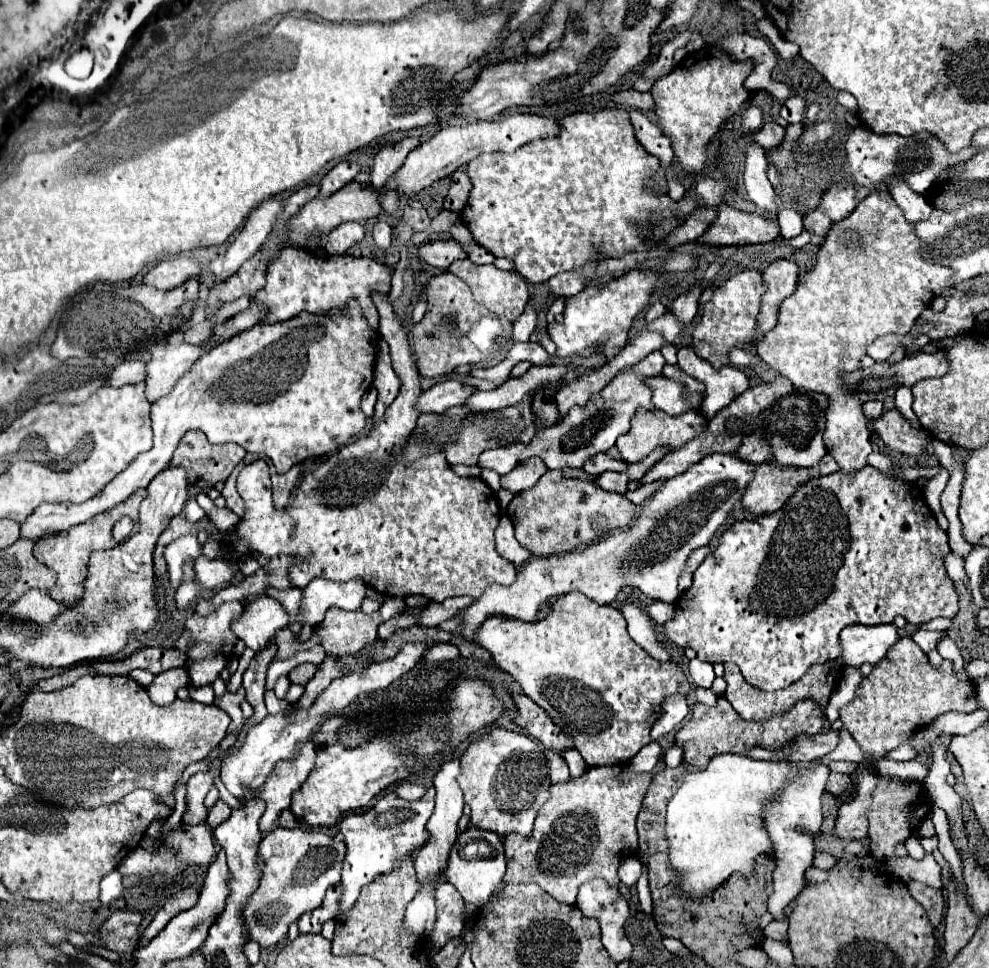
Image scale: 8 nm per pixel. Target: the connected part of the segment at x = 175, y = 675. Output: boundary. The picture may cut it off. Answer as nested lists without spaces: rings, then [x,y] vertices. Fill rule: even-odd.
[[[180,667],[156,675],[152,685],[146,687],[146,691],[156,705],[170,705],[176,699],[176,691],[186,685],[188,685],[188,673],[184,667]]]

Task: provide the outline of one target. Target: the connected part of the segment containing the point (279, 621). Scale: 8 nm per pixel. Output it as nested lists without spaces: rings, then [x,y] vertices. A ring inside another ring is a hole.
[[[260,595],[244,609],[242,617],[232,623],[232,631],[246,643],[248,649],[258,653],[266,647],[270,637],[276,635],[276,631],[288,625],[290,613],[282,607],[282,603],[274,597]]]

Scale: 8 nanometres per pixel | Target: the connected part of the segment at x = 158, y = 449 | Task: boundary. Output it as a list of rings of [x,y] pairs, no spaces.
[[[352,301],[348,305],[346,311],[338,311],[338,313],[332,313],[332,315],[310,315],[310,313],[300,313],[298,317],[294,319],[288,319],[288,321],[282,321],[282,323],[274,323],[274,325],[268,325],[268,323],[258,323],[254,327],[250,327],[248,331],[242,331],[238,333],[236,337],[228,339],[226,343],[220,343],[216,347],[212,347],[200,361],[196,361],[190,371],[186,375],[182,375],[176,383],[176,387],[160,397],[156,403],[152,403],[152,429],[154,429],[154,447],[142,455],[138,455],[116,479],[112,479],[112,483],[108,483],[108,487],[104,487],[100,493],[96,493],[92,499],[84,501],[84,503],[42,503],[24,523],[22,523],[22,537],[30,537],[30,539],[36,539],[40,537],[44,531],[64,531],[64,529],[70,529],[72,525],[78,525],[78,523],[84,523],[104,511],[110,511],[112,507],[124,503],[136,489],[146,489],[148,483],[168,467],[170,459],[172,459],[172,453],[176,451],[180,439],[186,435],[186,431],[190,429],[200,429],[214,445],[222,445],[222,443],[236,443],[240,447],[244,447],[246,451],[250,453],[260,453],[260,455],[266,455],[272,459],[274,467],[278,473],[286,473],[290,467],[302,463],[304,459],[308,457],[320,457],[320,455],[326,455],[330,451],[336,451],[340,449],[342,445],[346,445],[354,435],[358,435],[364,427],[366,427],[366,415],[360,411],[360,399],[362,395],[372,387],[372,371],[374,371],[374,359],[376,359],[376,343],[378,343],[378,335],[376,331],[372,331],[366,323],[366,319],[362,319],[360,315],[360,307]]]

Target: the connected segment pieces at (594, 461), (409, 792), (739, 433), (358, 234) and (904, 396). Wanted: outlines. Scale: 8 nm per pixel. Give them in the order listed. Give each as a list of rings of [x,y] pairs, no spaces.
[[[598,453],[594,457],[590,457],[586,463],[584,463],[584,471],[592,473],[592,475],[600,475],[604,471],[624,471],[626,469],[626,463],[620,463],[616,459],[612,459],[610,455],[606,453]]]
[[[400,783],[400,785],[396,787],[396,795],[402,797],[402,799],[408,799],[408,801],[422,799],[424,793],[426,793],[426,787],[416,785],[416,783]]]
[[[782,375],[774,377],[768,383],[750,387],[736,397],[724,411],[720,411],[704,429],[702,435],[688,441],[684,447],[664,455],[642,479],[640,483],[652,483],[658,479],[668,479],[684,473],[690,465],[698,463],[710,453],[734,453],[740,445],[740,439],[750,433],[758,433],[770,443],[772,461],[786,467],[814,467],[826,455],[822,433],[826,427],[824,411],[828,409],[828,397],[818,393],[796,393],[792,383]]]
[[[348,221],[332,229],[324,239],[324,249],[328,255],[346,255],[348,249],[364,239],[364,227],[358,221]]]
[[[902,387],[896,391],[896,409],[912,423],[914,429],[920,429],[920,421],[916,421],[912,411],[912,391],[908,387]]]

